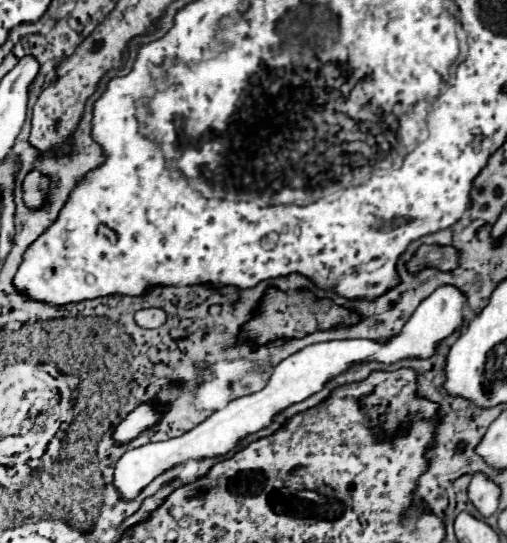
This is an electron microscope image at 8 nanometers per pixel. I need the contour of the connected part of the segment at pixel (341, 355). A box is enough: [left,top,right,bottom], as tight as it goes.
[114,285,468,501]

